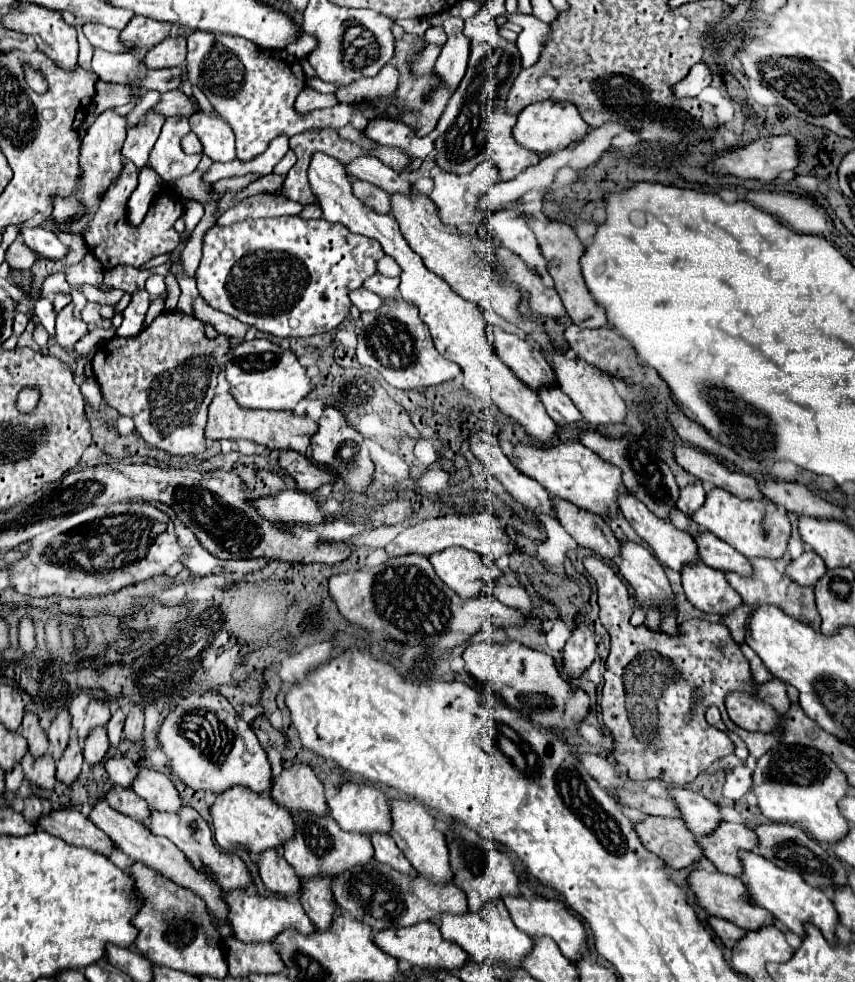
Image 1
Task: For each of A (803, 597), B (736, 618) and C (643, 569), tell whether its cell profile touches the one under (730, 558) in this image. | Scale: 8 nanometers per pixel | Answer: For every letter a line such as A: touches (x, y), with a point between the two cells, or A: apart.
A: touches (741, 574)
B: apart
C: apart

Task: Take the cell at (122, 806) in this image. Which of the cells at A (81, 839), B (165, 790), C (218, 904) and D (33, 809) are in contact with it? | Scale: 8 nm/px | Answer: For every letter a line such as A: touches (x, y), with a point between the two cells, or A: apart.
A: apart
B: touches (141, 797)
C: touches (124, 813)
D: apart

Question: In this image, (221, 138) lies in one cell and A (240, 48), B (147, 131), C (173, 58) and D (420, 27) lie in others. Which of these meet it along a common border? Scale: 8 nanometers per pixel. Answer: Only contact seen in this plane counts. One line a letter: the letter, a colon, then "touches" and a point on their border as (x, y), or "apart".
A: touches (233, 133)
B: apart
C: apart
D: apart

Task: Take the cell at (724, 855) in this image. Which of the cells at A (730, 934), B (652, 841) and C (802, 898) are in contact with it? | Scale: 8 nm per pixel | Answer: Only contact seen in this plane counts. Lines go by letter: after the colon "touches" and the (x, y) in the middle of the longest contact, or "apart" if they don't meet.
A: apart
B: touches (701, 847)
C: touches (741, 860)

